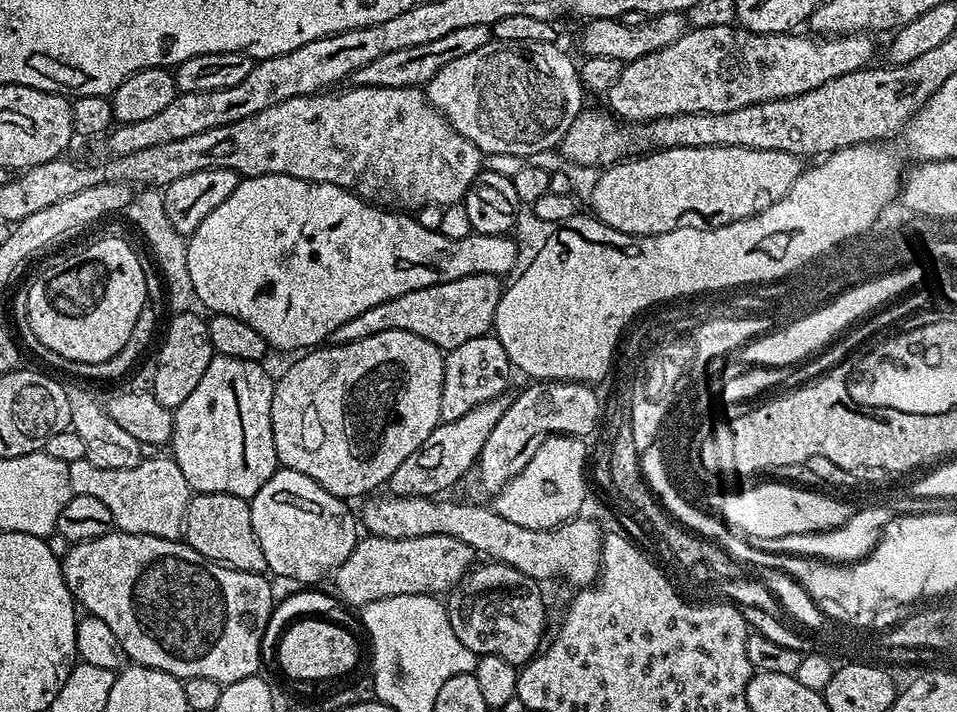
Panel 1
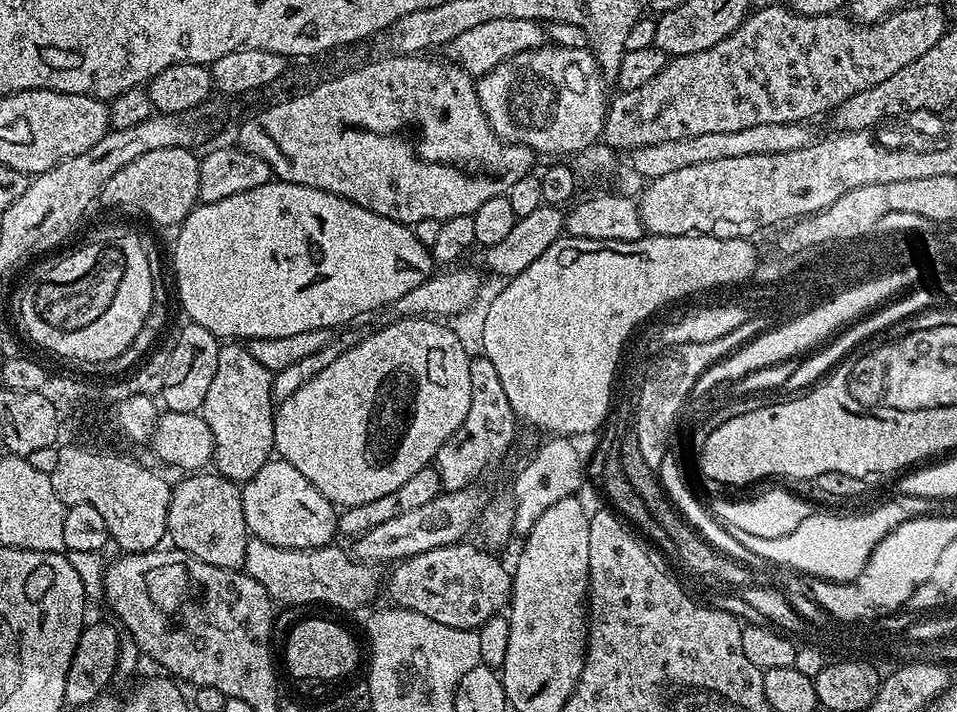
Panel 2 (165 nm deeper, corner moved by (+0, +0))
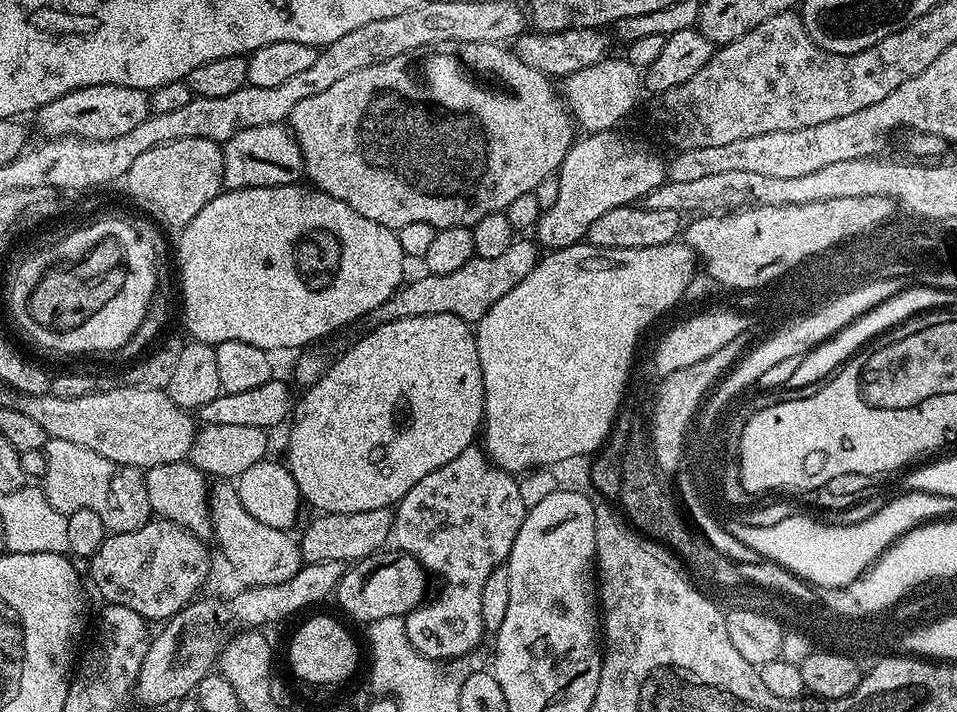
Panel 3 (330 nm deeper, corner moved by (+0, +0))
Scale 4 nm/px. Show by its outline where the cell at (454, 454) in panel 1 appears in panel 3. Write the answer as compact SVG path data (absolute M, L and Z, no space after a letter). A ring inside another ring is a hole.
M392 508L362 510L358 514L326 512L317 515L317 520L310 521L308 529L298 536L301 561L306 564L342 562L347 566L355 561L364 560L367 556L373 556L389 543L393 515Z

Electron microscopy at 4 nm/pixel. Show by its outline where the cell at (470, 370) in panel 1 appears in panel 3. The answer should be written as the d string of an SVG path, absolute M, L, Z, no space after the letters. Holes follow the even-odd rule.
M480 446L462 450L458 458L450 458L450 462L438 466L434 474L426 474L426 478L410 486L408 493L395 505L391 543L404 555L413 556L425 572L444 583L433 600L432 597L425 599L423 604L403 617L406 638L426 659L459 661L486 639L482 622L482 589L493 570L507 561L514 538L518 538L518 530L522 530L525 511L519 479L491 463Z

